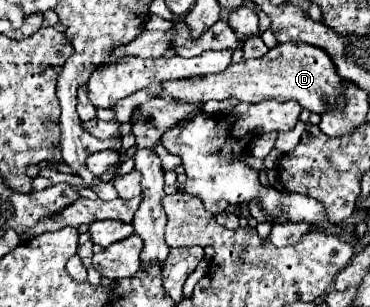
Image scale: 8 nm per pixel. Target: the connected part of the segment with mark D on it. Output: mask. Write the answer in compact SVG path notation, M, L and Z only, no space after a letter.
M280 43L258 59L232 63L222 73L166 81L160 97L168 101L178 99L192 103L206 103L210 99L224 101L230 97L236 97L238 101L246 103L260 103L268 99L298 101L302 109L322 115L324 111L328 111L328 107L344 107L344 85L346 81L336 75L332 59L328 59L328 53L320 51L320 47L312 47L308 43Z

